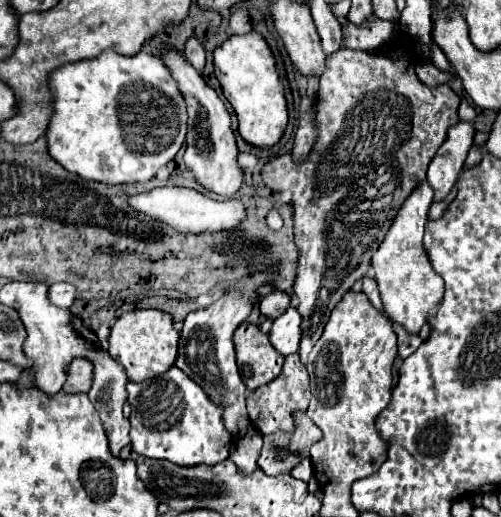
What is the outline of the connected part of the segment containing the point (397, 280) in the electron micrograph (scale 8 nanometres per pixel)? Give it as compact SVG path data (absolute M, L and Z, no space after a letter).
M423 180L419 188L403 202L399 216L395 216L395 224L391 224L391 232L387 232L383 244L373 256L373 268L377 274L377 284L381 292L381 300L385 312L411 334L419 334L421 326L427 324L427 318L433 316L439 308L439 300L443 298L443 278L433 270L429 256L423 248L423 230L427 222L427 212L433 202L433 188Z

